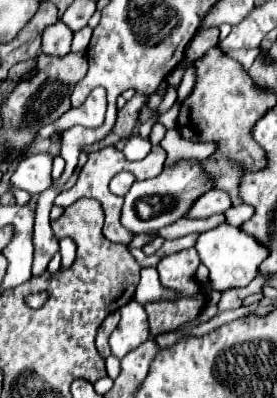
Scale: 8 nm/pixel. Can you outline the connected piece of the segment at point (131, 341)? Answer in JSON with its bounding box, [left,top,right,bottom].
[109,301,149,359]

